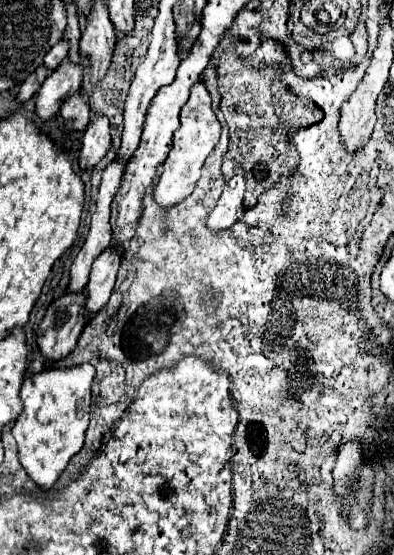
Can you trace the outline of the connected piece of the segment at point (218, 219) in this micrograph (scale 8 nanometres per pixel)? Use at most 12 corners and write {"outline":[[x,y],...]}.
{"outline":[[233,176],[207,218],[211,230],[239,220],[245,178]]}

